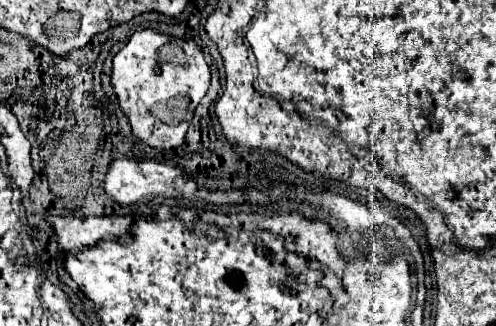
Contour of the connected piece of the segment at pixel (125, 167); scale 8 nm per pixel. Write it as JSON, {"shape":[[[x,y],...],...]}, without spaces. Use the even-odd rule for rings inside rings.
{"shape":[[[116,159],[108,173],[106,173],[106,193],[120,205],[132,205],[138,203],[140,199],[152,197],[152,195],[164,195],[170,197],[168,191],[178,191],[182,189],[182,185],[176,183],[184,179],[184,175],[170,167],[170,165],[162,165],[162,163],[152,163],[152,161],[134,161],[134,159]]]}

